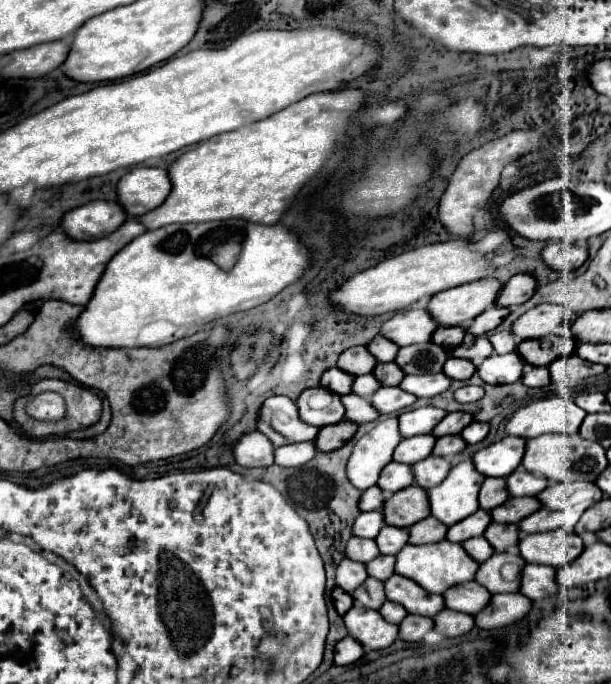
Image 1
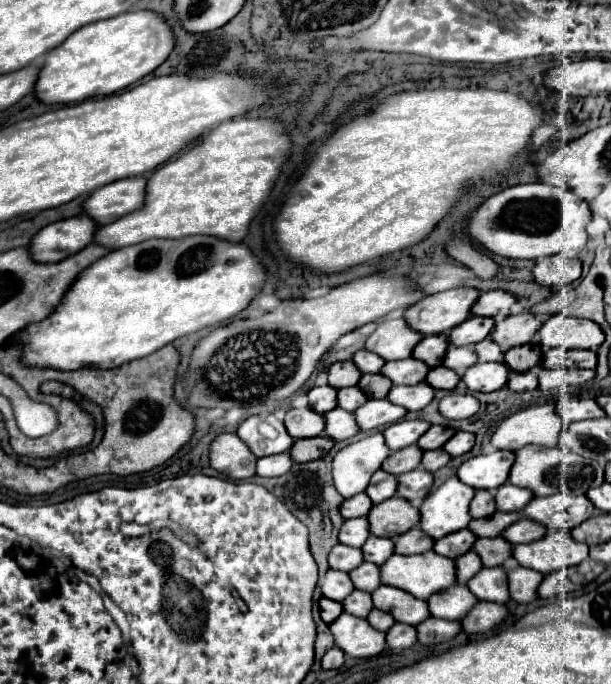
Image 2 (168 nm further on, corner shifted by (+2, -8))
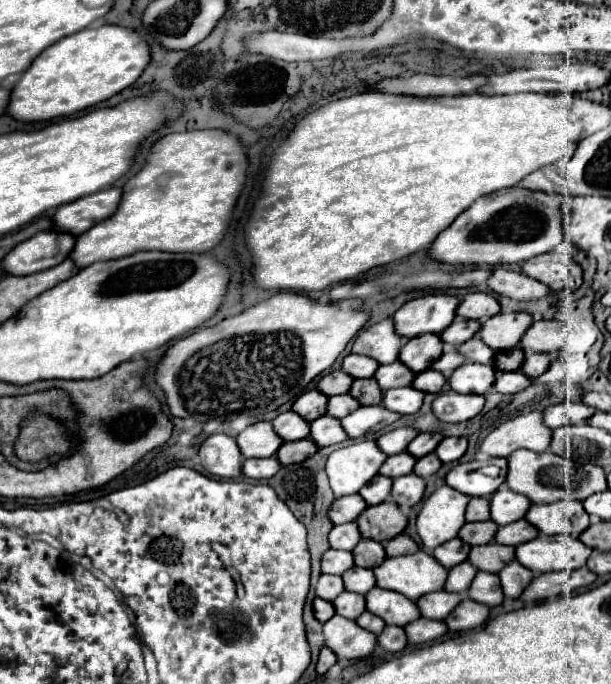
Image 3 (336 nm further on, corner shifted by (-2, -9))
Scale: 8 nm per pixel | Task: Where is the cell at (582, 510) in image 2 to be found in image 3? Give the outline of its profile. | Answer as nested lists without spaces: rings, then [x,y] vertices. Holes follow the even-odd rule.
[[[561,499],[549,505],[531,505],[525,519],[545,535],[567,533],[579,537],[589,525],[589,515],[581,501]]]

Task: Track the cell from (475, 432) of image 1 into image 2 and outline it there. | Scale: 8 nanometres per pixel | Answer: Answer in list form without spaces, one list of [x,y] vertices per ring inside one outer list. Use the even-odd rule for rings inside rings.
[[[455,432],[447,442],[445,442],[445,452],[449,452],[449,456],[461,456],[465,452],[469,452],[475,444],[475,434],[469,432]]]

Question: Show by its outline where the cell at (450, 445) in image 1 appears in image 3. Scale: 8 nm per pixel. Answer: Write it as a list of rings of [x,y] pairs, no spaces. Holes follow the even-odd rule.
[[[429,453],[429,455],[425,455],[425,457],[421,457],[421,459],[417,461],[415,473],[417,473],[419,477],[429,477],[429,475],[437,473],[439,467],[441,467],[441,459],[439,459],[435,453]]]

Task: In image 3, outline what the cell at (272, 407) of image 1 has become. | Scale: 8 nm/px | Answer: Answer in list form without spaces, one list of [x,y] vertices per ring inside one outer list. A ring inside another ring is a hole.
[[[257,421],[237,435],[241,453],[251,457],[273,457],[285,441],[275,433],[271,421]]]

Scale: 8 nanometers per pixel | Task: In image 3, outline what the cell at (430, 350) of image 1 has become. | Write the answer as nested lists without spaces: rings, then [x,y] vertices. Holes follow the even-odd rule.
[[[395,361],[395,363],[389,363],[389,365],[381,365],[373,377],[377,379],[379,387],[383,391],[387,391],[387,389],[393,389],[393,387],[411,385],[413,379],[415,379],[415,373],[409,367],[405,367],[401,361]]]

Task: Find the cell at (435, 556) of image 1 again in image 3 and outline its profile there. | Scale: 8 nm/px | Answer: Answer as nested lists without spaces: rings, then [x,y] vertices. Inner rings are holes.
[[[427,551],[403,557],[387,557],[373,569],[377,587],[403,593],[411,601],[433,591],[441,591],[447,581],[447,569]]]

